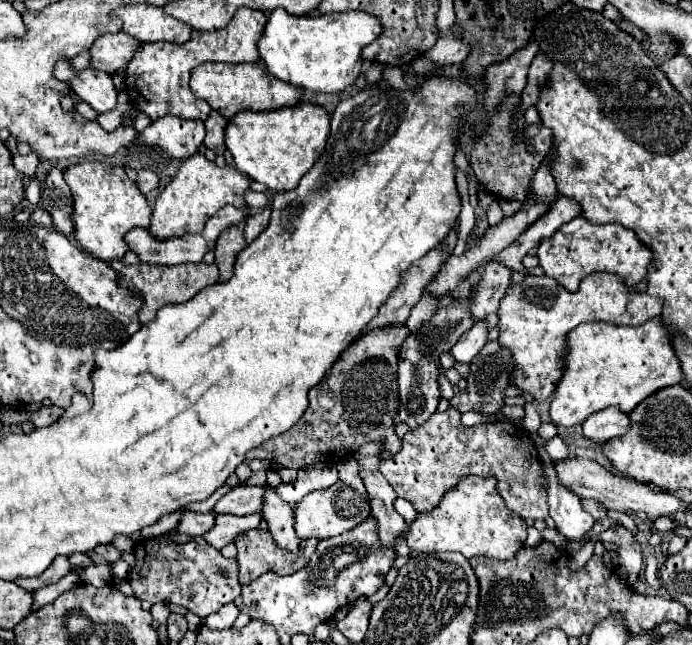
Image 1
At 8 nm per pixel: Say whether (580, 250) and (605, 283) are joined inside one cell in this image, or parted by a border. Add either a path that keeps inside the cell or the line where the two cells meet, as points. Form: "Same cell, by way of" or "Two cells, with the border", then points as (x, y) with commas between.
Two cells, with the border (552, 278), (566, 290), (577, 292), (582, 280), (586, 276), (596, 272), (607, 272), (608, 274), (619, 276), (626, 288), (633, 289)

